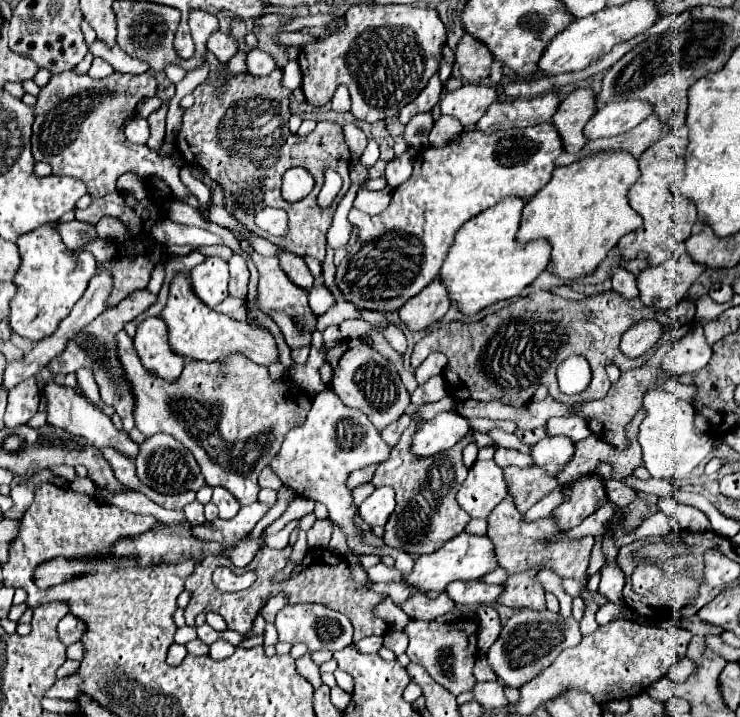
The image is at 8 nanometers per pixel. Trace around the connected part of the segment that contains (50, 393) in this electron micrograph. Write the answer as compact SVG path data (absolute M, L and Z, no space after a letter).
M47 382L45 386L41 386L41 392L47 400L47 424L49 426L55 426L55 428L61 428L69 434L75 434L75 436L83 436L91 446L95 448L105 448L105 446L111 446L111 448L117 448L119 452L135 458L137 454L137 444L125 434L125 432L119 432L115 430L113 422L109 416L103 414L103 410L97 406L97 404L91 404L85 396L81 396L79 392L75 392L73 388L67 388L67 386L59 386L55 382Z

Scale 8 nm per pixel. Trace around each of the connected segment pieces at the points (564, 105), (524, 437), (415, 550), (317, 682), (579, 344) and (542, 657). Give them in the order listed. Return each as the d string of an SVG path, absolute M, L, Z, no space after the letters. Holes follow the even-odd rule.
M589 88L573 90L561 100L557 112L551 118L551 124L561 134L565 152L577 154L585 146L587 138L583 136L583 126L595 114L595 102L597 96Z
M517 428L514 434L524 443L524 444L535 444L546 436L545 428L536 428L533 430L522 430Z
M411 422L411 426L401 436L401 440L391 448L389 458L377 464L375 476L371 480L375 488L391 486L395 490L397 504L385 524L383 542L391 548L401 548L413 556L439 550L449 538L463 532L463 528L471 520L471 516L465 510L461 510L461 506L457 504L455 494L467 476L467 468L463 466L462 451L469 443L475 442L473 436L469 434L457 442L453 448L449 448L447 452L441 452L433 458L417 460L409 452L409 442L417 426L419 426L417 422Z
M305 654L303 658L297 660L297 670L303 678L307 678L313 688L319 688L323 682L321 682L321 674L319 674L319 666L311 660L311 654Z
M613 290L585 298L581 302L563 300L553 294L533 292L525 298L511 302L503 310L485 316L479 322L451 322L439 330L429 332L421 342L415 344L411 354L411 366L419 368L421 362L429 356L429 352L445 354L447 366L443 370L443 378L455 402L499 400L511 406L527 406L535 390L545 384L549 388L551 398L565 406L577 406L581 402L601 400L607 394L607 390L611 388L605 372L607 364L615 364L621 372L645 364L649 354L643 354L639 358L627 358L619 350L623 332L641 320L661 320L665 332L671 332L671 338L675 342L693 328L695 302L683 300L679 306L665 312L657 308L647 308L639 298L623 300ZM571 354L585 356L593 370L591 386L577 396L565 396L563 392L559 392L555 378L557 366Z
M517 610L503 626L497 642L489 648L487 660L505 686L521 688L525 682L543 672L559 656L561 650L577 646L579 642L581 632L575 618L563 618L549 610Z

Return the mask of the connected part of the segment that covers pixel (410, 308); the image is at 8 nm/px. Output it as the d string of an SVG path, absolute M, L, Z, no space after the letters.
M435 280L425 290L421 290L421 294L405 302L405 306L399 310L401 324L413 332L425 330L445 316L449 304L451 302L445 286L439 280Z

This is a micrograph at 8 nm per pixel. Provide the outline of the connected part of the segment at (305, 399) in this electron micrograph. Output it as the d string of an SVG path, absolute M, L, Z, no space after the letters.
M125 330L117 332L117 358L133 390L135 426L145 436L151 436L157 432L171 434L193 452L209 486L227 488L241 506L249 506L257 502L257 494L259 494L257 478L261 470L269 464L273 454L281 448L285 434L293 426L299 426L301 422L305 422L305 416L311 406L311 396L303 392L301 388L297 388L291 380L283 380L283 382L271 380L267 366L259 366L241 354L231 354L229 358L213 364L189 360L177 382L165 382L153 376L151 372L147 372L141 362L129 362L139 358L133 348L133 340L125 334Z

